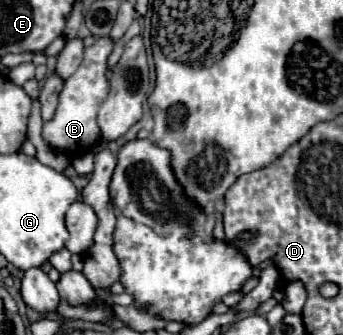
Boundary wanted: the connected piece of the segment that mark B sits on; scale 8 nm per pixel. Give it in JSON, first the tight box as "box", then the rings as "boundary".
{"box":[43,36,113,158],"boundary":[[[107,36],[99,38],[91,48],[85,50],[85,58],[83,58],[81,66],[77,68],[77,72],[65,80],[65,86],[59,94],[57,112],[55,112],[53,120],[43,124],[43,140],[53,150],[59,150],[59,152],[75,158],[75,156],[83,156],[83,154],[91,152],[93,150],[91,146],[95,146],[99,142],[101,134],[99,134],[99,126],[97,126],[97,112],[109,92],[105,72],[107,72],[107,56],[111,54],[111,50],[113,50],[111,38],[107,38]]]}

